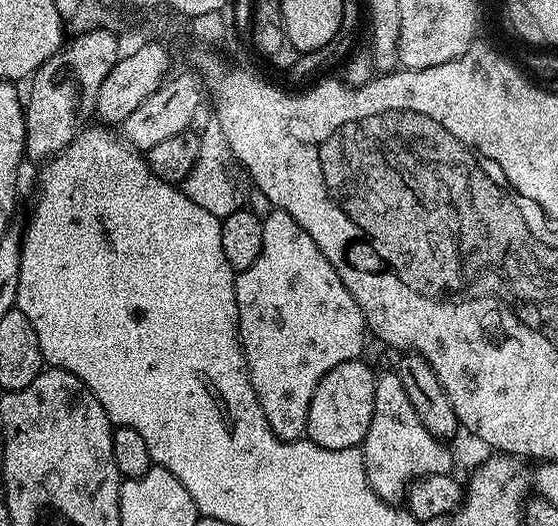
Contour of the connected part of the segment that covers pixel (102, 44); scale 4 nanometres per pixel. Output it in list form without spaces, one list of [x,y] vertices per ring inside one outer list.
[[[92,28],[89,32],[74,37],[73,40],[71,37],[60,51],[53,54],[37,72],[32,73],[30,77],[32,89],[26,92],[26,107],[24,109],[24,121],[28,131],[24,146],[31,159],[33,156],[34,159],[40,160],[39,162],[44,162],[57,156],[91,121],[88,119],[93,119],[98,94],[102,90],[102,82],[106,82],[110,70],[114,70],[117,60],[120,59],[118,44],[115,31],[111,32],[108,28]]]

